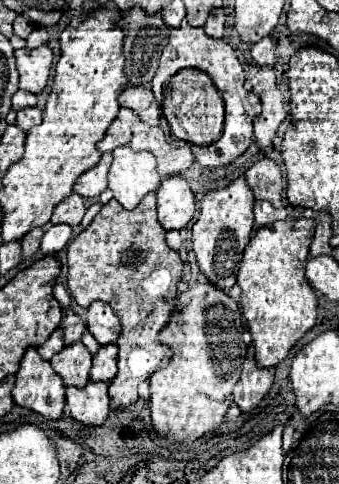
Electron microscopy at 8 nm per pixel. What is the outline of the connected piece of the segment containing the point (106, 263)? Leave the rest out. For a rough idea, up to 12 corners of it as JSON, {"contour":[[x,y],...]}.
{"contour":[[155,194],[113,198],[67,246],[75,302],[121,320],[111,408],[167,366],[183,262]]}

